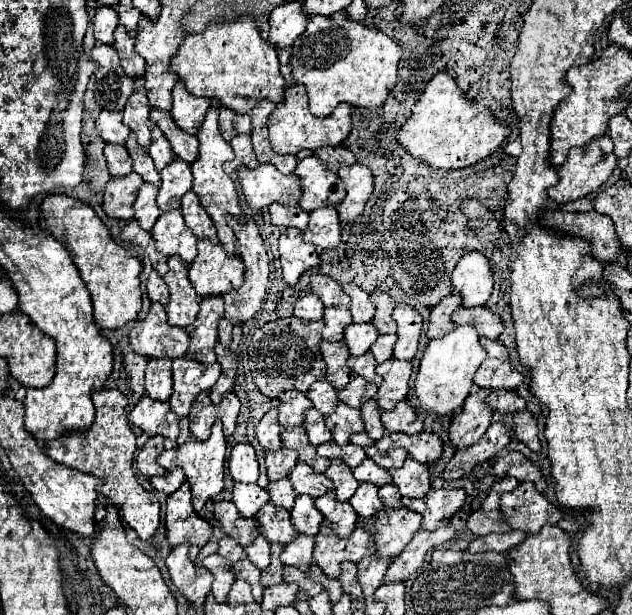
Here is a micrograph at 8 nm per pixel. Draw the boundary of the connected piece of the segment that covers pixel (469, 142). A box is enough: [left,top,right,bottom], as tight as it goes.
[396,71,508,169]

